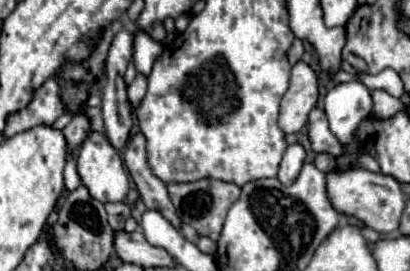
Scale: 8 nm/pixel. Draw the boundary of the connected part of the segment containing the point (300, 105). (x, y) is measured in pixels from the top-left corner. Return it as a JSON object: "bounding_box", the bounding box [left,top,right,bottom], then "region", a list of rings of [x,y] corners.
{"bounding_box":[279,60,317,134],"region":[[[299,60],[291,70],[291,86],[285,94],[285,102],[281,102],[279,128],[285,134],[299,132],[307,124],[311,108],[315,108],[317,96],[317,76],[303,60]]]}

